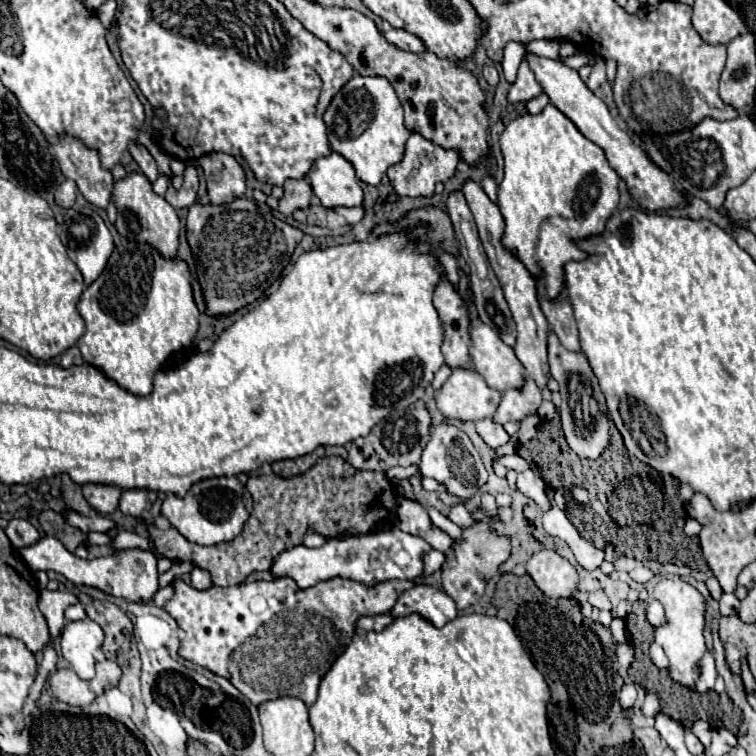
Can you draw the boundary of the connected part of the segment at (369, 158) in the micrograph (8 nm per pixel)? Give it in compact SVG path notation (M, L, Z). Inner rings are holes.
M355 73L339 91L343 103L335 97L325 111L327 135L333 151L341 153L357 171L357 177L367 185L379 185L387 167L401 161L405 141L411 135L403 125L403 107L385 77L363 77ZM341 105L345 111L339 113Z

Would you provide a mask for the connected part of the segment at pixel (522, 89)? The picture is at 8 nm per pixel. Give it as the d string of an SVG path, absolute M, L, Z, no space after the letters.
M523 61L521 69L517 73L517 79L511 85L511 89L509 89L509 103L521 103L521 101L527 101L531 97L537 97L539 93L541 93L541 87L533 79L533 73L529 71L527 63Z

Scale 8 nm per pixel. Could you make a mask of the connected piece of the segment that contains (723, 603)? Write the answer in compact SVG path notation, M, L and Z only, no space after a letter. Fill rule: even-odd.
M724 593L719 600L720 613L723 616L737 615L738 605L740 605L740 600L734 593Z

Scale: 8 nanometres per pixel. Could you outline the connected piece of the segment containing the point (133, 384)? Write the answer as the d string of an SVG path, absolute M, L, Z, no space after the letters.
M135 243L131 247L115 249L103 273L89 287L85 287L77 309L85 319L85 333L77 343L85 361L105 371L105 375L109 375L113 381L135 395L151 393L153 373L159 371L159 367L171 353L191 345L199 329L199 309L193 299L187 263L179 257L163 257L149 243Z

